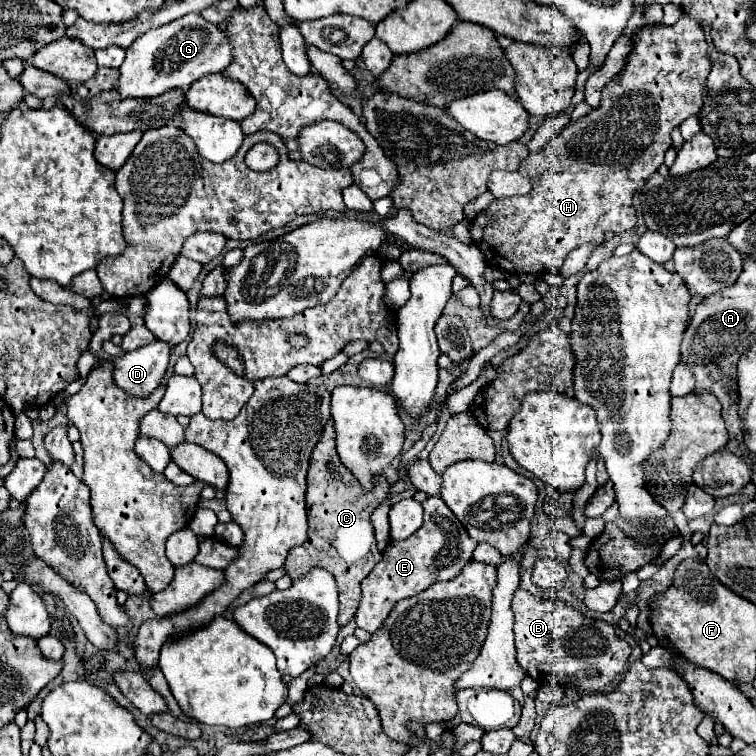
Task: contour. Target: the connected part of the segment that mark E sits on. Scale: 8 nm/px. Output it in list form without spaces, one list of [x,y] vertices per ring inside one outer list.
[[[429,496],[423,502],[423,518],[423,526],[409,540],[391,542],[391,546],[387,546],[383,560],[361,582],[361,602],[355,614],[357,628],[363,628],[371,634],[377,632],[399,600],[415,596],[439,580],[455,578],[471,560],[477,542],[469,538],[463,524],[453,516],[439,496]]]

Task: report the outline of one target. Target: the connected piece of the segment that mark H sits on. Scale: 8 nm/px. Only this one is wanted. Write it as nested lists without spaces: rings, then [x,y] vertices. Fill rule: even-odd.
[[[685,14],[673,26],[655,24],[641,28],[639,34],[633,36],[633,42],[633,52],[627,56],[625,66],[619,72],[621,78],[613,78],[605,86],[599,108],[579,118],[577,122],[569,122],[545,144],[539,156],[529,154],[525,164],[521,164],[519,172],[535,180],[531,192],[525,196],[493,200],[487,210],[479,212],[471,222],[469,232],[473,244],[483,252],[487,266],[499,268],[505,274],[561,272],[563,260],[571,250],[587,242],[601,246],[605,242],[607,230],[621,234],[635,226],[637,216],[633,208],[633,194],[663,164],[663,156],[671,146],[671,130],[701,110],[701,102],[707,96],[705,76],[709,74],[709,58],[699,22]],[[589,130],[591,138],[577,144],[577,140],[583,140],[587,136],[585,132]],[[551,154],[555,154],[559,160],[551,160]],[[533,170],[537,170],[535,176],[531,176]]]

